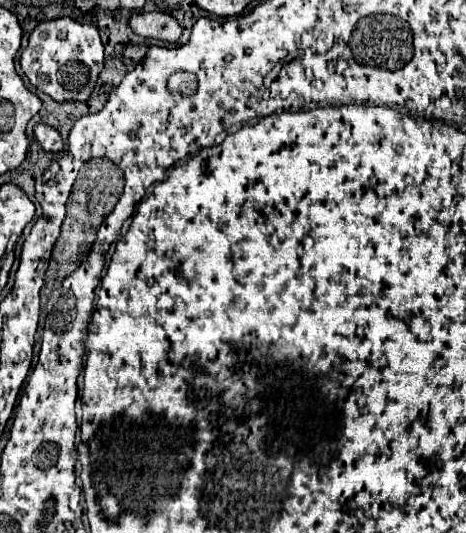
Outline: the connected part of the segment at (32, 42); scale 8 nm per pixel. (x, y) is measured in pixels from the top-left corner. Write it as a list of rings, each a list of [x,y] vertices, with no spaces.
[[[72,18],[40,22],[30,34],[28,46],[20,56],[20,66],[32,86],[56,102],[86,102],[104,68],[104,46],[96,26],[80,24]]]

